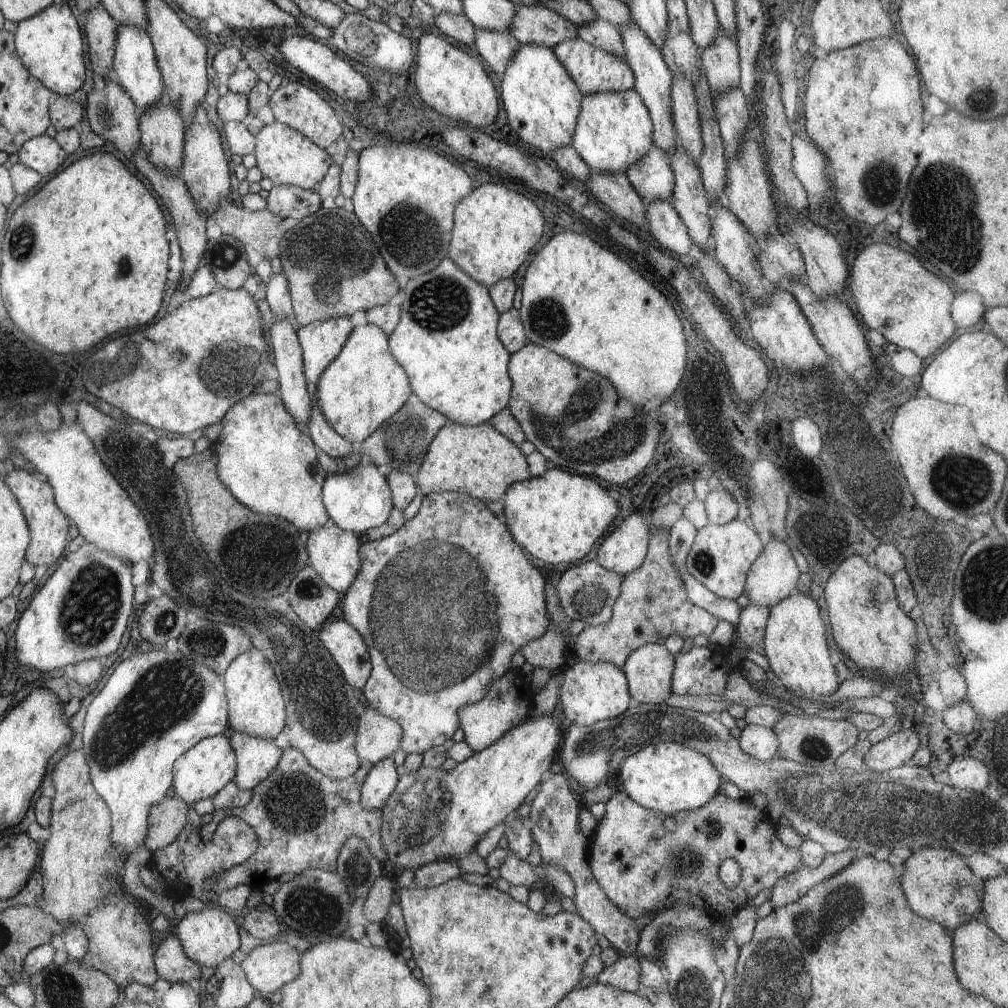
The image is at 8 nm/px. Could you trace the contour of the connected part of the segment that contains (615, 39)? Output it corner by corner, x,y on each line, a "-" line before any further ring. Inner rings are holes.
596,18
584,27
578,27
577,36
584,42
617,57
624,57
621,30
604,19

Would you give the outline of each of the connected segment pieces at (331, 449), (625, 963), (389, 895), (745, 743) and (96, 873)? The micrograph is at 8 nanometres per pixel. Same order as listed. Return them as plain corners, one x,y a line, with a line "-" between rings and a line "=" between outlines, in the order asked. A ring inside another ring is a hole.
313,406
311,422
308,424
309,437
313,439
318,451
325,452
332,458
344,458
353,452
353,444
342,438
325,419
325,415
=
635,955
620,956
614,964
604,967
597,976
597,982
634,993
639,985
639,962
=
380,875
371,886
363,905
363,914
370,923
382,924
394,898
394,882
=
746,725
738,738
740,748
759,761
775,757
779,740
771,728
762,725
=
72,750
66,754
52,770
52,780
55,788
55,796
51,802
51,815
50,824
48,826
48,836
44,839
42,854
41,854
41,875
43,880
43,904
40,908
46,911
48,914
52,915
58,922
61,922
64,926
74,925
80,928
86,936
88,936
89,949
88,952
78,961
80,965
85,966
89,969
94,969
97,971
102,971
104,974
110,976
115,983
118,983
120,989
124,990
128,985
133,982
137,982
146,986
152,986
158,982
158,975
156,974
156,962
154,956
154,950
156,950
156,944
154,944
154,934
150,930
150,924
146,922
146,918
140,914
138,906
128,900
124,896
124,890
120,886
120,872
124,870
124,856
122,853
116,853
114,848
114,842
111,839
112,834
112,814
111,810
105,799
98,794
96,787
93,785
92,772
89,770
89,761
85,757
82,750

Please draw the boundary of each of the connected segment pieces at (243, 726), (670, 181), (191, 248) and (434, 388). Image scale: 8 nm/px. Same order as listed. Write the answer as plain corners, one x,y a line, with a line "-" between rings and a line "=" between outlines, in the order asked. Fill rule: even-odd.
254,646
232,662
222,675
228,690
229,731
274,739
285,730
285,700
276,671
265,654
=
652,147
625,170
634,190
647,205
671,200
675,178
671,160
659,148
=
143,152
133,158
136,168
150,180
154,194
158,195
159,201
166,206
167,213
170,215
170,220
176,236
178,239
178,246
181,250
181,258
183,260
183,270
181,273
182,281
179,282
175,294
182,294
184,289
188,288
192,275
198,270
199,265
202,263
203,256
206,250
207,237
206,237
206,221
209,216
199,210
194,202
194,199
189,193
188,187
185,182
178,175
171,175
166,171
156,168
148,159
147,155
=
446,257
438,266
436,266
436,268
434,268
434,270
432,270
432,272
422,274
422,276
410,280
410,282
406,284
406,288
403,288
403,290
404,292
402,293
402,296
404,297
404,300
400,306
401,315
398,324
394,327
394,330
387,335
387,337
392,356
408,375
411,392
418,396
426,406
443,414
448,421
454,421
461,425
479,425
482,423
488,423
490,418
492,418
497,412
504,410
504,408
508,406
511,388
513,387
513,382
508,370
511,354
506,350
506,347
498,338
497,324
500,314
490,298
489,289
483,284
477,283
473,278
470,278
470,276
464,273
463,270
459,269
457,264
452,262
452,259

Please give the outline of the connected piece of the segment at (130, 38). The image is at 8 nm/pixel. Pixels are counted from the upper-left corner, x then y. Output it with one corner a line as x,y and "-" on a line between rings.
119,24
113,78
129,93
138,110
143,113
163,100
164,77
157,62
156,48
146,30

